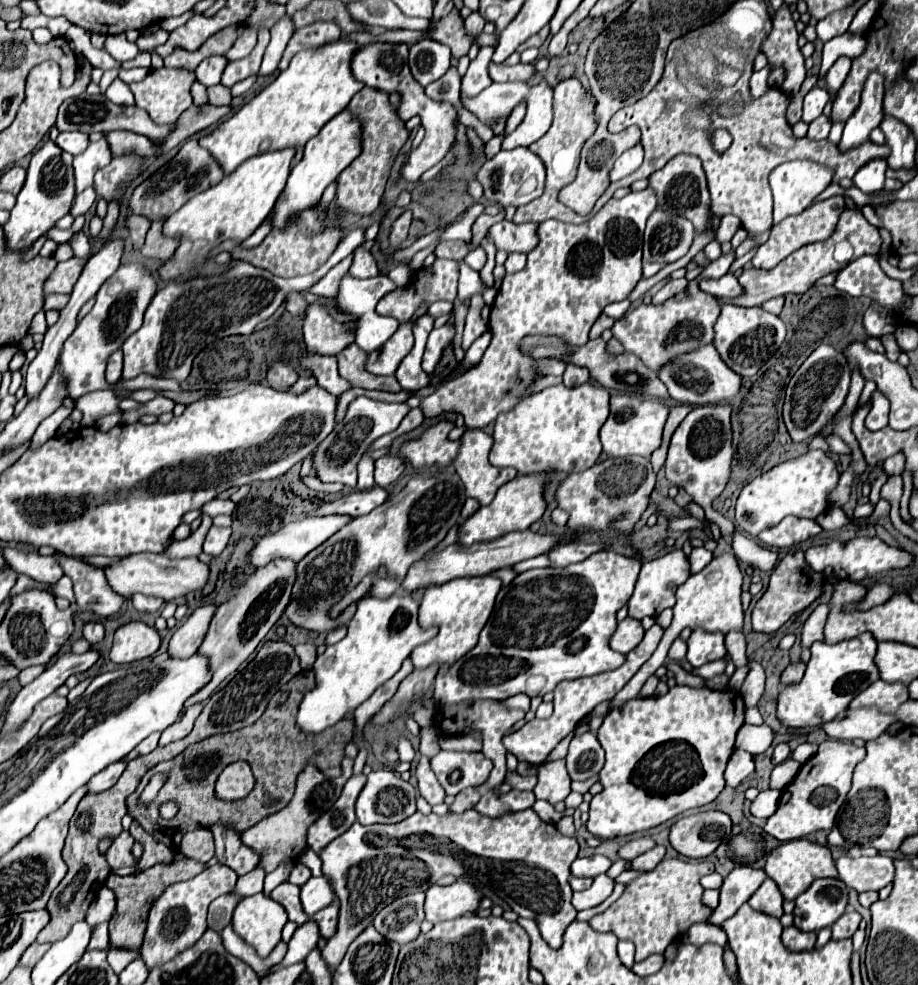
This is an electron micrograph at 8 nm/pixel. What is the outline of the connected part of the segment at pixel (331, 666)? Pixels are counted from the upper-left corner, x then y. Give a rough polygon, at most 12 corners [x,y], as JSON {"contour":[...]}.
{"contour":[[368,596],[314,664],[296,726],[320,734],[416,646],[420,598]]}

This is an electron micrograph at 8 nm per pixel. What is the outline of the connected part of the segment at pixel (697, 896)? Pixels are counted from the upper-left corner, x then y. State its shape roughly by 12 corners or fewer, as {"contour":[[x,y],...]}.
{"contour":[[662,860],[632,880],[598,932],[634,942],[636,962],[706,922],[712,862]]}

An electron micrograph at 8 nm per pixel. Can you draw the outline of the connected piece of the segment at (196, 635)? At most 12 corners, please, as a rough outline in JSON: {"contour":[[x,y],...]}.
{"contour":[[200,606],[170,638],[170,658],[196,654],[216,606]]}

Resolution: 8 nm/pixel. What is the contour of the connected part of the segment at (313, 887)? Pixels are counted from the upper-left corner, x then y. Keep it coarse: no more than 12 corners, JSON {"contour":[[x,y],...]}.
{"contour":[[310,878],[302,886],[308,916],[326,908],[334,890],[326,878]]}

